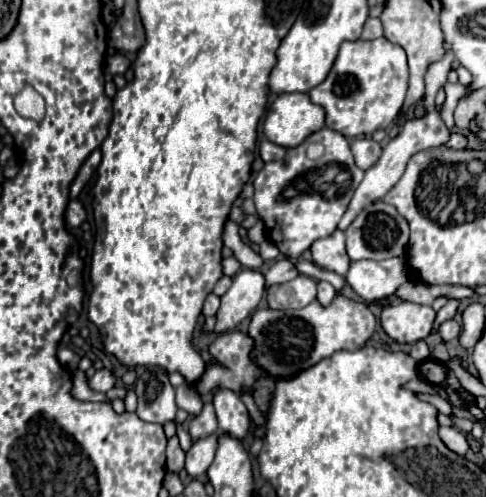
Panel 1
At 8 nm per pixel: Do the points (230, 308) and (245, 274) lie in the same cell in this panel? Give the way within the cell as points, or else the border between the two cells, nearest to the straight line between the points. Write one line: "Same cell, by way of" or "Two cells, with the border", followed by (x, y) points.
Same cell, by way of (235, 291)

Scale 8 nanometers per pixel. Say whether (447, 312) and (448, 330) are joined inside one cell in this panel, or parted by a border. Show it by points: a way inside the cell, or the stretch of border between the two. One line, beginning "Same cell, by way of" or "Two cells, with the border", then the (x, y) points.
Two cells, with the border (438, 333), (438, 327), (443, 322), (453, 319)

